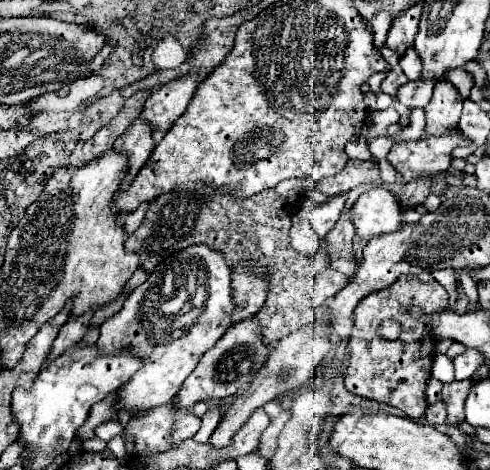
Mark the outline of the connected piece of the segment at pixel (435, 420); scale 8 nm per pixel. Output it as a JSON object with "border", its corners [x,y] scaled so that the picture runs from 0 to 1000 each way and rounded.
{"border":[[[890,855],[890,860],[878,860],[873,864],[873,872],[869,872],[869,894],[878,898],[878,902],[906,902],[910,894],[910,868],[898,860],[898,855]]]}

